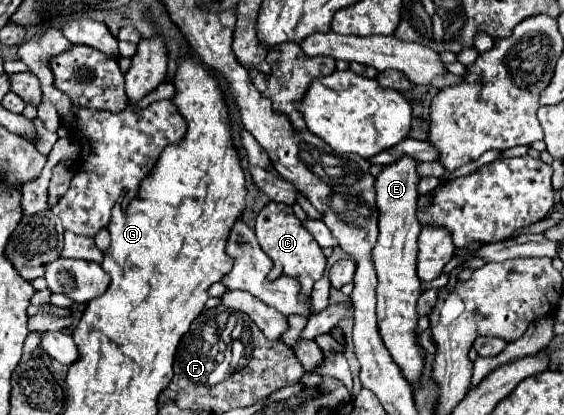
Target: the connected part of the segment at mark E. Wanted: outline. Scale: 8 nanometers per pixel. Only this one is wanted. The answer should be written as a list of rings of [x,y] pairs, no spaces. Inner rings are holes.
[[[403,155],[399,161],[389,163],[383,167],[383,171],[375,177],[375,203],[379,209],[379,237],[377,245],[373,247],[373,263],[377,269],[377,325],[379,325],[379,335],[391,353],[391,357],[397,361],[401,367],[403,375],[415,383],[421,377],[423,369],[423,349],[415,343],[415,325],[417,325],[417,297],[421,295],[421,281],[417,277],[417,237],[421,233],[421,223],[417,219],[417,185],[419,185],[419,173],[417,173],[417,161],[409,155]]]

